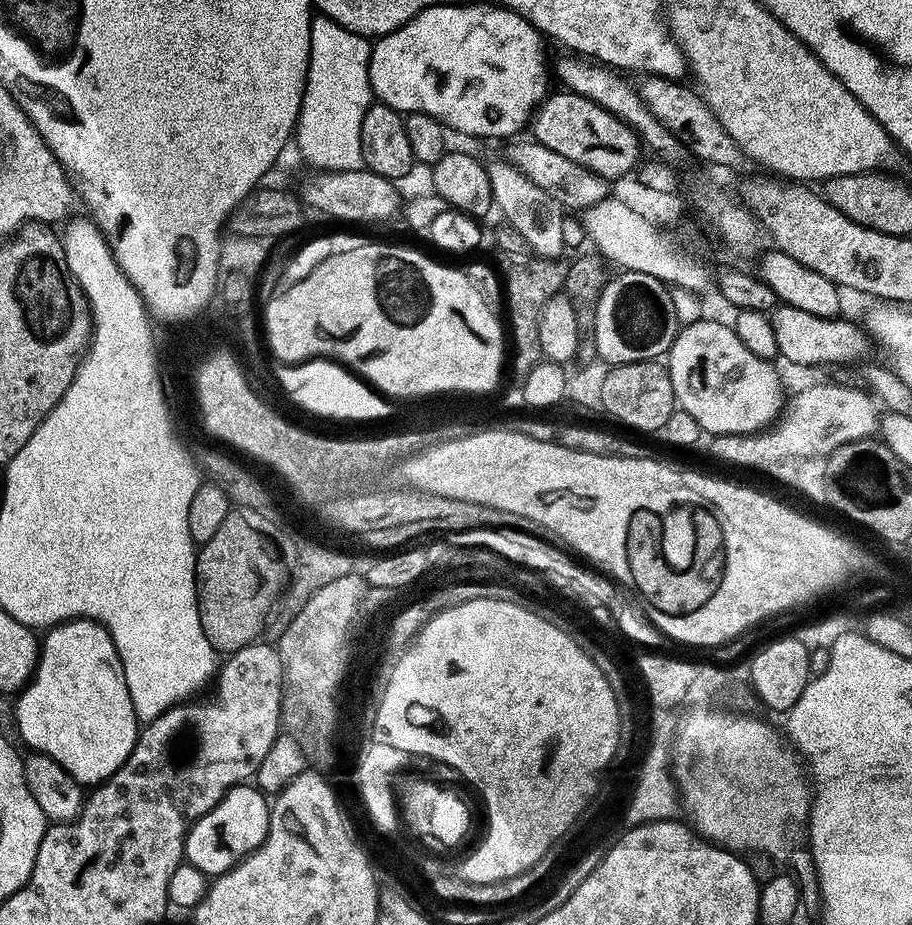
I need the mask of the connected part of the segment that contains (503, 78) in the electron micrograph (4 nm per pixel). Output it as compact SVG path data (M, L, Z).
M441 2L438 6L430 6L422 10L410 22L406 22L398 30L379 37L371 45L372 56L369 58L369 81L372 84L372 91L375 99L381 104L389 104L401 114L412 112L424 112L439 120L445 129L453 128L456 132L465 132L468 136L516 136L519 137L523 128L529 127L534 113L544 103L549 95L548 89L548 56L544 53L545 37L540 29L535 28L528 21L527 16L520 15L510 8L492 4L448 4Z

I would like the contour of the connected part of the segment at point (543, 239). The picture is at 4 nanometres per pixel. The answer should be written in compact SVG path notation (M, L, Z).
M513 163L487 165L488 177L494 189L494 203L501 208L503 219L527 239L533 255L541 259L557 259L566 252L563 243L562 222L566 216L563 207L552 194L539 188Z

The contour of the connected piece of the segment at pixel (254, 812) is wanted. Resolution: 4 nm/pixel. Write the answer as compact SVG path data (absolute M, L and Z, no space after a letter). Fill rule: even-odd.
M245 782L238 784L227 792L209 812L202 814L192 823L188 829L188 837L184 840L184 859L193 864L198 870L202 870L205 876L215 878L223 872L228 872L235 864L239 864L246 856L251 856L256 849L262 846L262 842L268 833L268 813L270 800L259 787Z

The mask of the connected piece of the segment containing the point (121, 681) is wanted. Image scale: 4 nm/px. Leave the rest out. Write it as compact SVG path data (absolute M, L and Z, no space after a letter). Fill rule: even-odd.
M66 620L62 624L56 625L54 628L47 629L46 635L43 637L42 647L40 649L40 661L36 664L36 675L32 677L30 686L25 687L19 693L18 699L14 704L14 728L20 731L30 743L33 749L39 750L43 755L54 758L54 762L58 762L66 771L68 771L81 786L95 786L103 784L109 780L112 775L126 762L126 758L130 758L130 754L136 745L138 735L138 721L134 714L134 706L130 698L130 690L126 686L126 678L124 677L124 667L120 661L119 654L116 653L116 647L112 641L112 635L95 620Z

